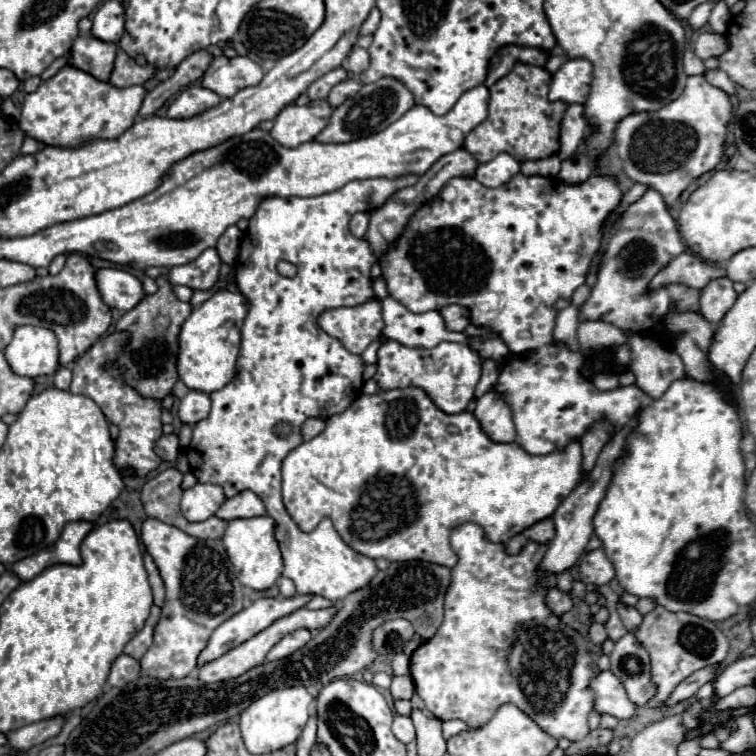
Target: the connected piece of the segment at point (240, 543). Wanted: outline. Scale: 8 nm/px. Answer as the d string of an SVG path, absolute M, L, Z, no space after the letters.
M270 516L232 520L226 528L224 538L222 538L224 548L228 552L228 558L236 568L238 580L252 590L272 588L282 574L284 562L282 562L282 554L278 548L278 540L274 536L274 528L276 528L276 522Z

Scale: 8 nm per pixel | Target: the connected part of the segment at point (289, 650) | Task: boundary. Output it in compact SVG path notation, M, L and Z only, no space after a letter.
M298 628L298 630L290 632L290 634L286 634L286 636L266 654L266 660L264 660L264 662L282 660L282 658L294 654L298 648L302 648L302 646L310 640L310 636L312 636L312 634L310 634L310 630L306 630L306 628Z

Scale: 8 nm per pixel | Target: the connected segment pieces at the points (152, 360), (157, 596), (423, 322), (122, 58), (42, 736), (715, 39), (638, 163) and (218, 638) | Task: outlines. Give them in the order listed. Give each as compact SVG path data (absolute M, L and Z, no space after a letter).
M160 276L160 290L156 294L144 296L132 310L128 310L116 324L116 330L130 330L132 338L124 346L118 364L124 370L126 384L134 386L146 398L162 400L178 380L176 372L176 356L178 356L178 334L182 322L192 312L190 302L180 302L170 282Z
M148 552L144 554L144 566L148 570L148 580L150 580L150 586L154 592L154 604L162 606L164 604L164 582L162 582L160 572L158 572L158 568L156 568L156 564Z
M394 298L382 300L384 314L384 336L390 340L398 340L404 346L422 346L434 348L440 342L460 342L470 344L470 336L464 332L454 332L446 328L446 322L438 310L430 310L424 314L414 314L404 308Z
M120 48L118 56L116 56L116 62L114 62L112 76L110 76L110 84L118 86L118 88L126 88L126 86L134 86L134 84L144 84L154 74L156 74L156 68L152 64L140 66L140 64L136 64L134 58L130 58Z
M54 716L54 718L46 718L40 722L22 726L22 728L8 734L8 740L10 740L8 744L14 750L22 750L22 752L30 750L34 746L42 746L50 738L56 738L60 734L64 722L66 722L66 716Z
M706 32L700 34L696 44L694 44L694 54L702 60L710 58L710 56L720 56L728 50L728 40L724 34L716 34L716 32Z
M688 76L686 88L680 98L664 106L656 112L642 112L626 116L616 128L616 152L624 162L624 172L640 184L646 184L658 190L664 196L666 206L672 206L680 194L690 186L690 182L704 172L710 172L718 166L724 154L724 140L726 140L726 124L732 114L732 104L726 92L712 86L704 76Z
M298 594L298 596L292 596L292 598L260 598L260 600L252 602L248 608L240 610L238 614L234 614L232 618L228 618L224 624L220 624L220 626L214 630L214 634L212 634L212 638L210 638L210 642L208 642L208 646L206 646L206 648L202 650L202 654L198 656L198 666L220 658L220 656L226 654L230 648L240 646L242 642L246 642L246 640L252 638L254 634L258 634L258 632L262 632L264 628L268 628L268 626L270 626L272 622L276 622L278 618L288 616L288 614L296 612L298 608L304 608L310 600L312 600L312 594L304 594L304 596Z

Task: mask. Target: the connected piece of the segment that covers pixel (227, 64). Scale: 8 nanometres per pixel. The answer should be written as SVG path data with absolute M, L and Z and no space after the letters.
M216 56L204 74L202 86L214 90L220 98L232 98L238 90L256 86L262 76L264 72L260 64L256 64L248 56Z

